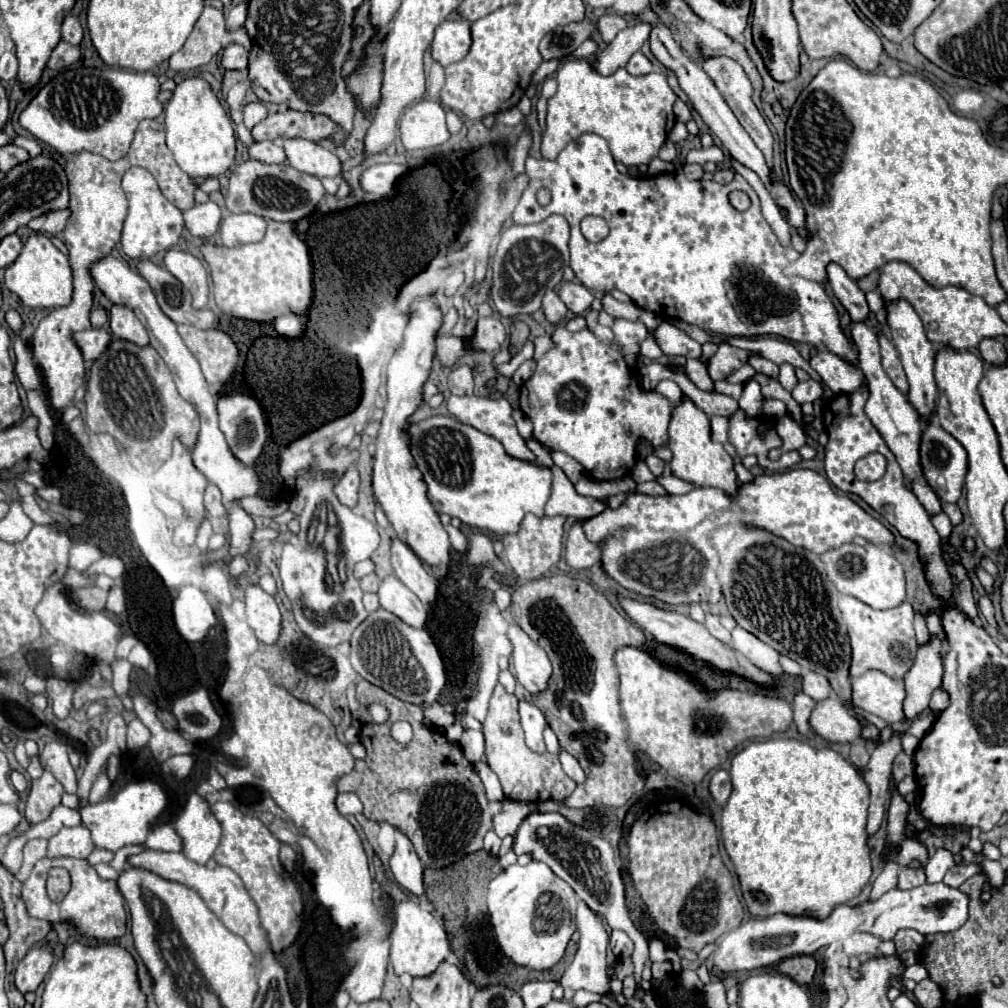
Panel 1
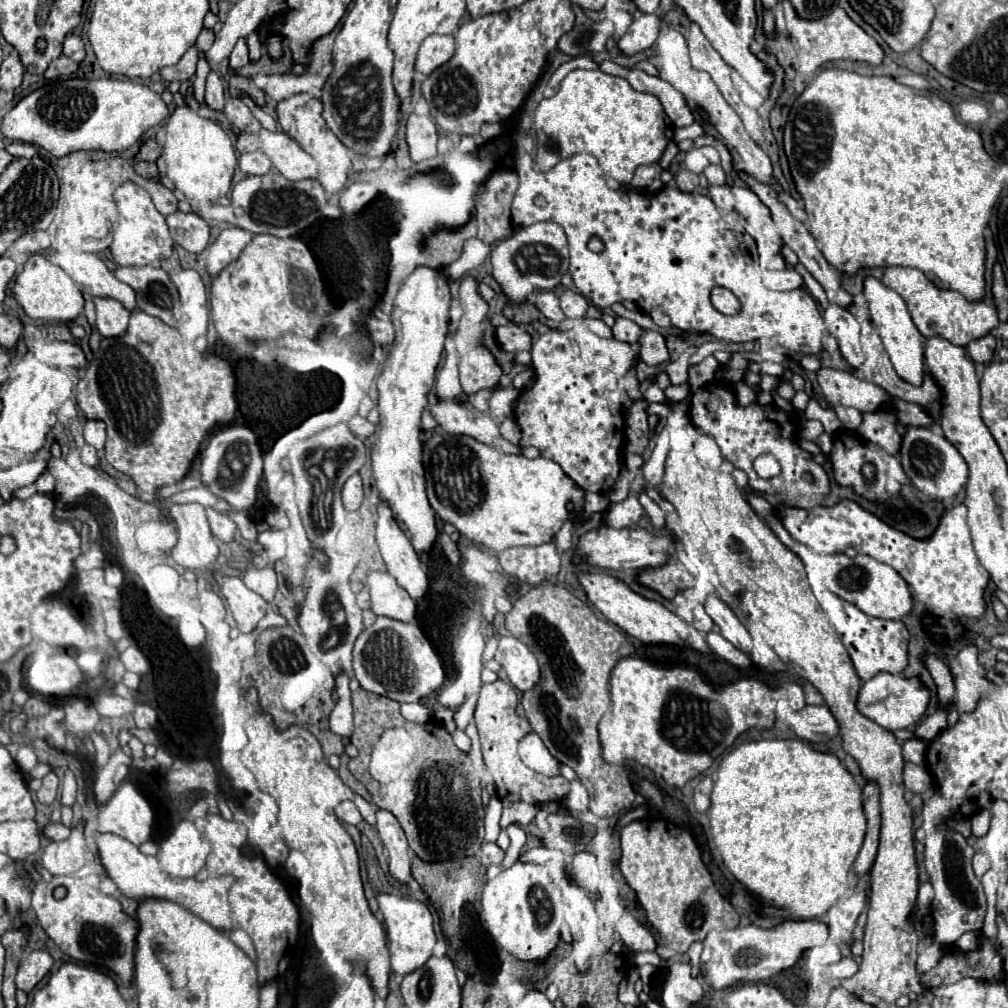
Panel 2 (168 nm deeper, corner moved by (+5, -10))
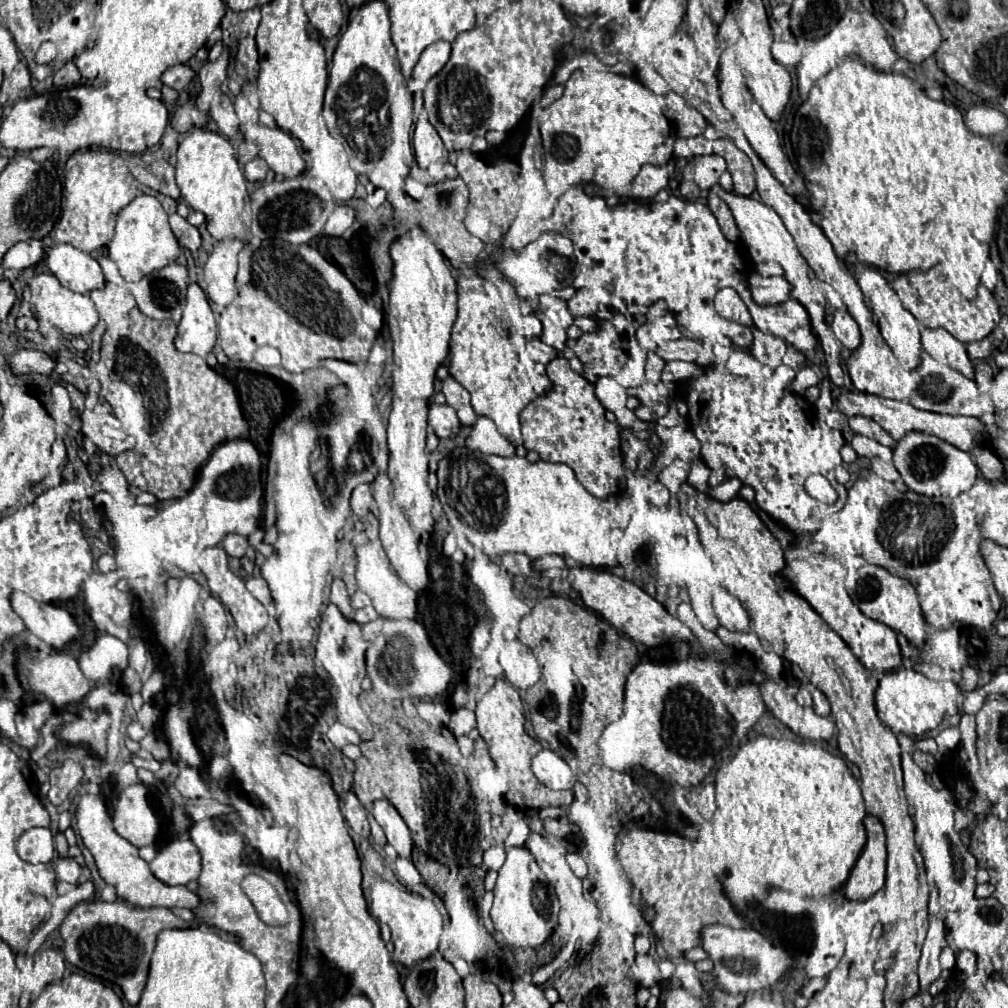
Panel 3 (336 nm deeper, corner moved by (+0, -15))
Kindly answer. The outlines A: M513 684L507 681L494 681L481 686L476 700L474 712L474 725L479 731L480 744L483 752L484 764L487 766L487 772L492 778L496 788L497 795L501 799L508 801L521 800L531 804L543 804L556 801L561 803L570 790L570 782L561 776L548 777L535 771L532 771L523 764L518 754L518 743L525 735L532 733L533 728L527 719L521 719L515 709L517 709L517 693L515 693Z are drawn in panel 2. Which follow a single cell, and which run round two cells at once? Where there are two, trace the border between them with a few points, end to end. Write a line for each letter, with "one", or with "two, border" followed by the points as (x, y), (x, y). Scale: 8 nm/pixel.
A: one

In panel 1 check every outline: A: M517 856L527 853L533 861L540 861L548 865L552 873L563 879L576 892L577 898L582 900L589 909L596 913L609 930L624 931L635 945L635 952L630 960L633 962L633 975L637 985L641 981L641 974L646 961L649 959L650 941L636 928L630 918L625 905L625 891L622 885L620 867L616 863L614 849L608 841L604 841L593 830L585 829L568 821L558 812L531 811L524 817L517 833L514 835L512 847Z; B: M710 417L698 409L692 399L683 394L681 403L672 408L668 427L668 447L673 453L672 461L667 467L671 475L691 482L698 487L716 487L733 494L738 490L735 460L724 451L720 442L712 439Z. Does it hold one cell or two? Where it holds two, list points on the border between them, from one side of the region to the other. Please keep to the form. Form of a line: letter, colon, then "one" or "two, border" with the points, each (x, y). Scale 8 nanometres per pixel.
A: one
B: one

